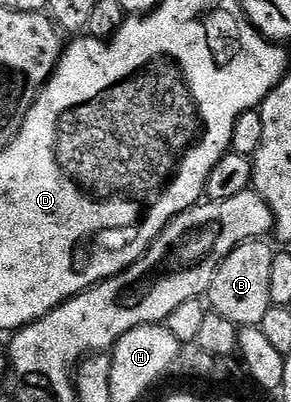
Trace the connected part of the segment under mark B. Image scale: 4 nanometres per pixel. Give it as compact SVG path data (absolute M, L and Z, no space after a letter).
M253 240L235 246L226 257L220 260L212 275L212 283L206 291L206 302L218 316L226 316L238 328L259 327L262 316L272 307L270 300L270 264L274 253L267 241Z

